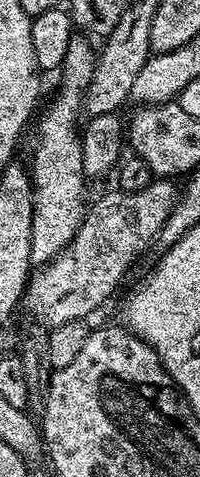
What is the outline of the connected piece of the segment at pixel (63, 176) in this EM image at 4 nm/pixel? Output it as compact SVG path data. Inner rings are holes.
M78 54L68 56L66 67L61 72L63 89L48 106L39 124L39 149L29 163L31 186L35 190L31 227L31 263L35 266L47 264L70 246L89 207L87 188L83 185L85 173L79 116L83 107L83 91L91 81L92 65L82 64L83 60Z

